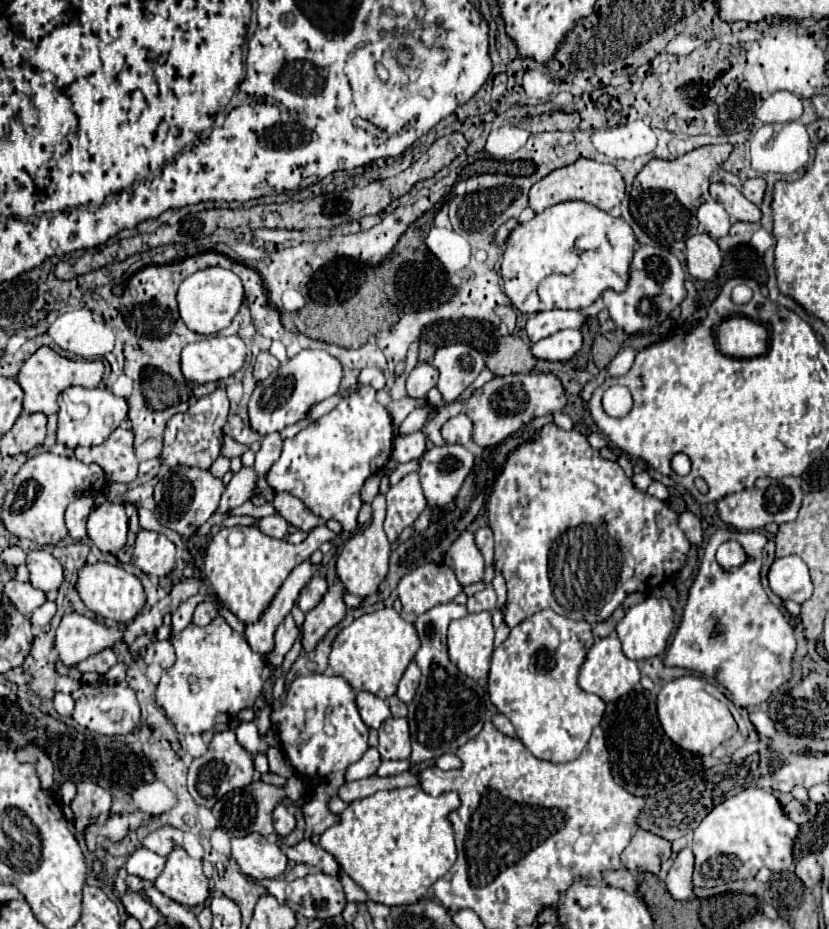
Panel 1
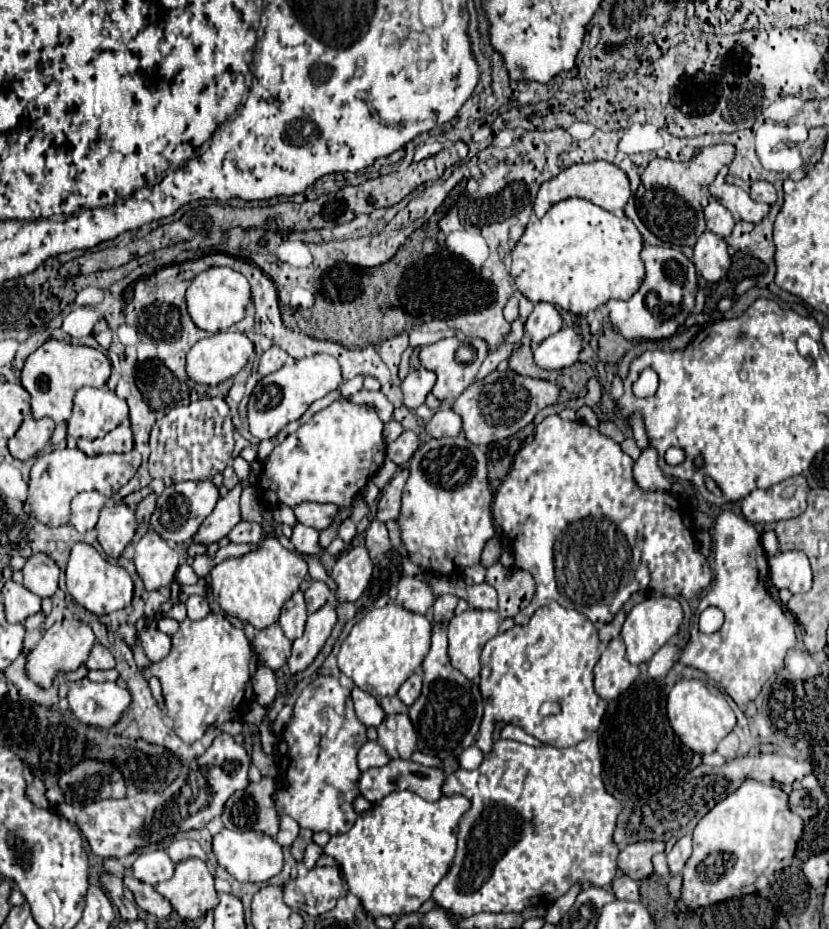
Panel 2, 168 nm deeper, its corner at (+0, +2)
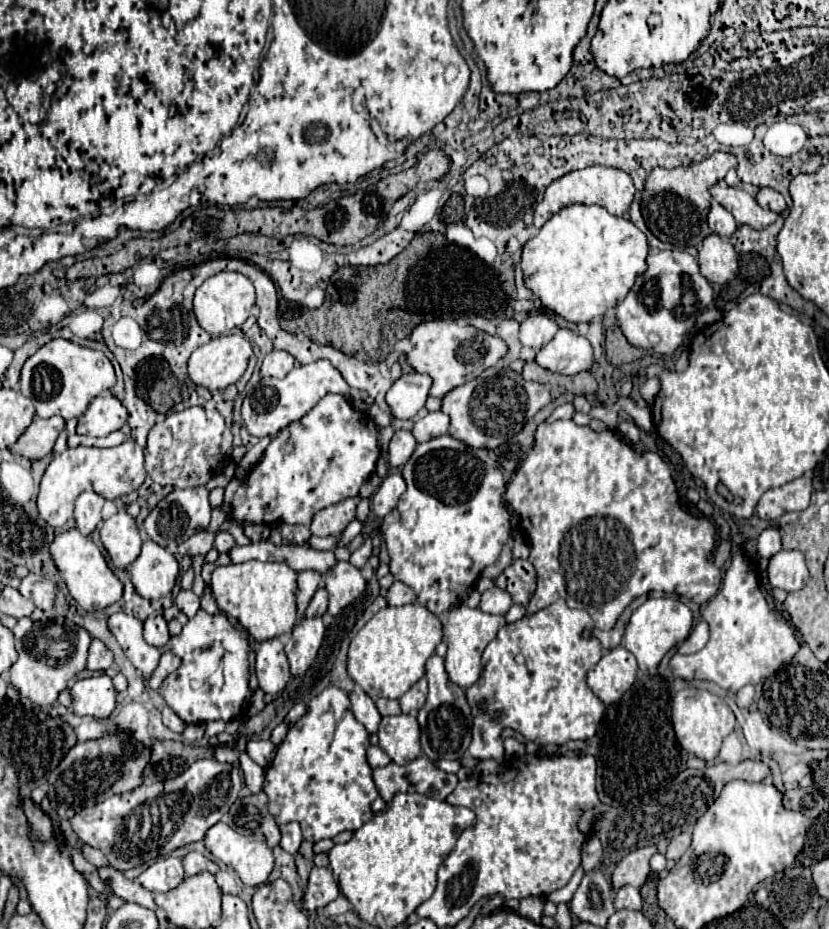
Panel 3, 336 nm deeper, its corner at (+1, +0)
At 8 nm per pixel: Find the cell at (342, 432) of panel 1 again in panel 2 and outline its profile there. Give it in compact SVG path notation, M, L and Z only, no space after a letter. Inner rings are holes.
M339 398L327 408L313 414L313 418L289 434L275 446L263 464L259 480L261 498L271 504L285 504L289 508L301 502L337 504L347 508L351 500L365 488L369 478L381 468L385 460L383 422L375 410Z

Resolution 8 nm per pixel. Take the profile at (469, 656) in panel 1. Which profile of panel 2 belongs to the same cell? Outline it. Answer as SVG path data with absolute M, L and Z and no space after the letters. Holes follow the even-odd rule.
M465 610L449 622L449 660L469 680L477 680L483 646L499 632L499 614L493 610Z

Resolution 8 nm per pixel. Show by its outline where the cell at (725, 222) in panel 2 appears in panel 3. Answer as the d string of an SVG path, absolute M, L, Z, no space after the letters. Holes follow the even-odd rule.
M712 202L712 208L710 208L710 212L708 212L708 224L710 224L710 230L712 232L716 232L718 236L722 236L722 238L730 238L734 232L736 232L736 220L734 220L734 216L724 208L724 206L720 206L718 202Z

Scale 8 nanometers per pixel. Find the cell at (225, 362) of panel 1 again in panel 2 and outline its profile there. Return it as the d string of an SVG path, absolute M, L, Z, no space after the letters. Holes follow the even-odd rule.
M219 332L215 336L199 340L187 354L187 374L191 380L207 386L217 386L219 382L233 378L247 364L253 354L253 342L241 332Z

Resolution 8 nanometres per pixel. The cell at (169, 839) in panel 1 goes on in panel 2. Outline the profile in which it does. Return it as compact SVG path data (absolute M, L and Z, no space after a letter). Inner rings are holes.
M171 840L165 848L165 852L171 856L173 862L183 862L187 858L199 858L203 862L207 862L207 854L203 852L203 848L199 846L199 842L195 840Z

